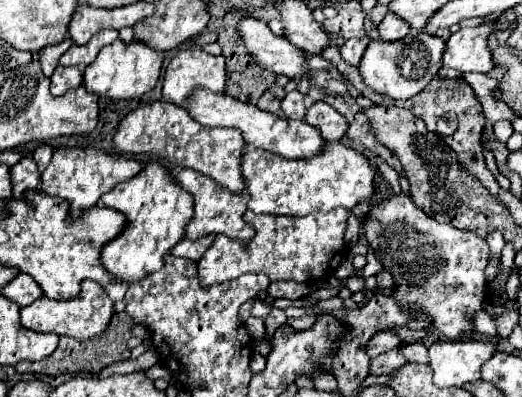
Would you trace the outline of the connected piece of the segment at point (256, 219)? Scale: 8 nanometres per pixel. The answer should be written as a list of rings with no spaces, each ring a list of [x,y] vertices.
[[[344,208],[317,212],[309,216],[273,216],[273,214],[255,214],[251,210],[245,212],[245,222],[255,226],[255,236],[247,242],[231,240],[219,234],[207,254],[199,260],[199,284],[213,286],[225,280],[233,280],[247,272],[267,274],[271,282],[279,280],[295,280],[307,282],[317,280],[323,274],[331,274],[343,260],[343,234],[349,211]]]

